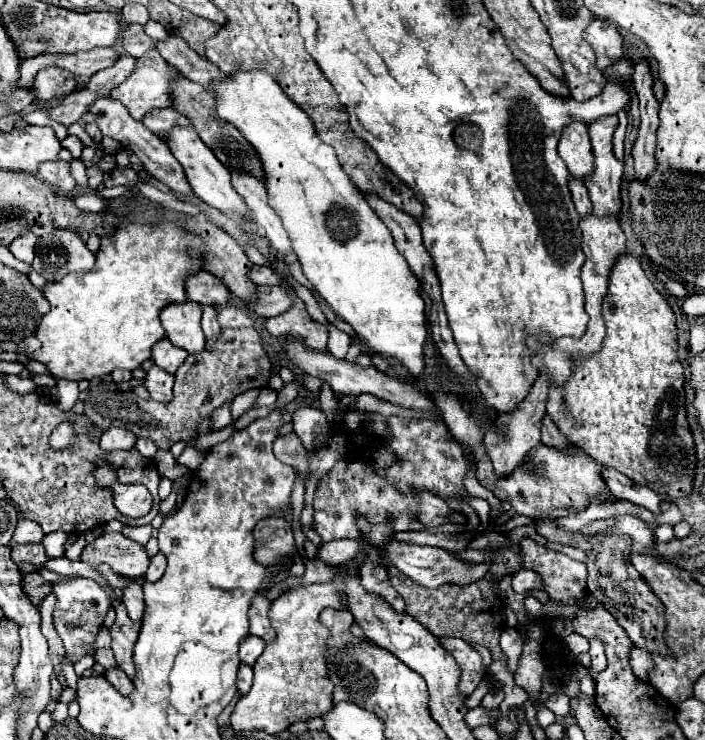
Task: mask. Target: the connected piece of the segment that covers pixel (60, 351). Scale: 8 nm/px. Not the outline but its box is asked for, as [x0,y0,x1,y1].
[31,201,203,379]

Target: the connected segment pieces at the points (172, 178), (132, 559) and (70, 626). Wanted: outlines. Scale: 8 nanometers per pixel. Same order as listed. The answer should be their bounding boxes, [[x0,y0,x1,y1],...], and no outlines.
[[89,95,193,195],[81,533,149,579],[53,577,113,663]]

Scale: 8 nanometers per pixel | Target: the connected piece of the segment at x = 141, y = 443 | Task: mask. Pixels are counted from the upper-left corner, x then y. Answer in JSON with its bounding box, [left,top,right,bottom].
[135,437,157,457]

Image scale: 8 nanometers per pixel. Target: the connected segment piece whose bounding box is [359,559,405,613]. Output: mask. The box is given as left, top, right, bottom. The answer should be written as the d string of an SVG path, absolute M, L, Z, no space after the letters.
M363 559L359 579L361 579L361 585L365 585L369 593L381 595L397 613L405 613L405 603L399 597L399 593L391 587L385 565L375 565L371 559Z

